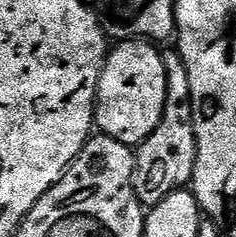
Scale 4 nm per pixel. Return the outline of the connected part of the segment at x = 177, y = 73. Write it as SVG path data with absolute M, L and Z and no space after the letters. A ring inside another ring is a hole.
M177 50L163 52L165 62L165 110L161 122L149 138L134 149L135 169L133 186L137 198L144 206L161 202L169 194L186 189L191 182L197 158L197 142L193 126L193 106L189 94L189 70Z

